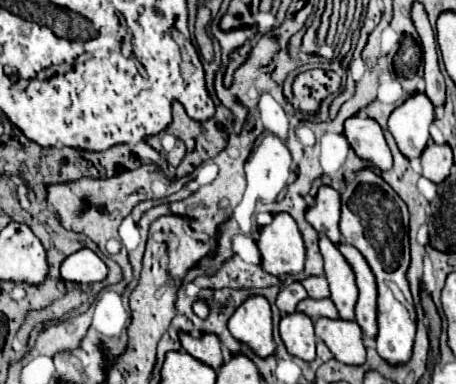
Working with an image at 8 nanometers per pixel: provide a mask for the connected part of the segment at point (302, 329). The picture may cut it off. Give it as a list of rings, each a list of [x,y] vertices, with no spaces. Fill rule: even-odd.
[[[298,311],[292,315],[282,315],[280,337],[290,355],[304,361],[312,361],[316,357],[316,335],[308,315],[300,315]]]

